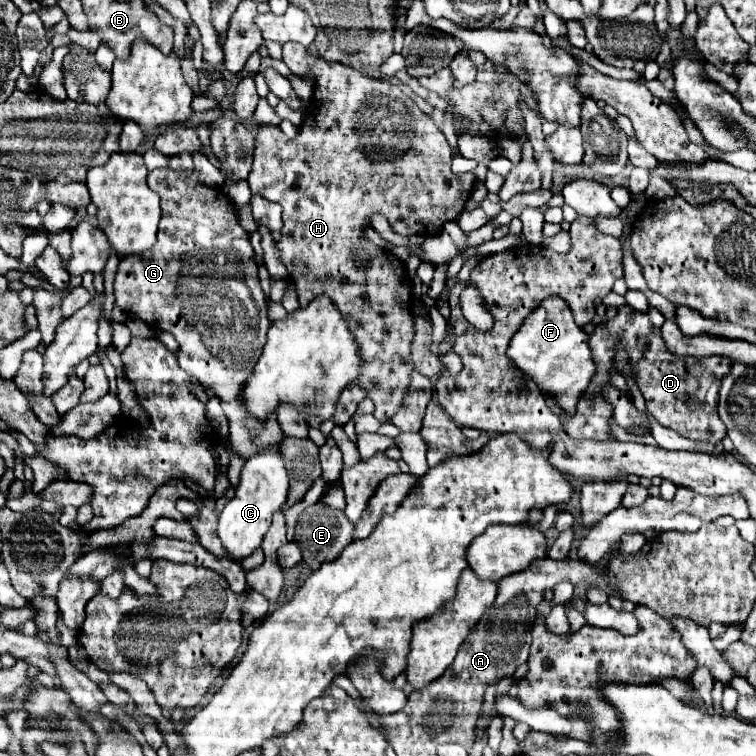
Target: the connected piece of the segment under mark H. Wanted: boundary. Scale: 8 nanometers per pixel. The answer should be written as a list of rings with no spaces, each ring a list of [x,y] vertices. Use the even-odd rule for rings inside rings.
[[[289,43],[289,45],[283,45],[283,61],[285,61],[285,65],[295,73],[295,75],[303,75],[303,73],[307,73],[307,71],[313,71],[315,73],[315,77],[313,77],[313,83],[315,83],[315,87],[313,87],[313,95],[307,103],[307,111],[305,111],[305,117],[303,117],[303,124],[301,125],[301,128],[299,129],[299,133],[295,139],[285,139],[285,135],[279,131],[279,127],[275,127],[275,125],[263,125],[261,129],[259,129],[259,133],[257,133],[257,137],[255,137],[255,159],[253,159],[253,171],[251,171],[251,175],[249,175],[249,187],[251,187],[251,191],[253,193],[259,193],[259,195],[263,195],[263,197],[267,197],[269,201],[275,201],[275,203],[279,203],[281,207],[283,208],[283,213],[282,213],[282,219],[283,219],[283,228],[281,231],[281,239],[279,242],[276,242],[276,247],[280,253],[280,258],[283,264],[291,271],[288,271],[289,278],[293,281],[294,285],[296,285],[296,292],[298,294],[299,298],[299,303],[305,302],[306,304],[309,304],[311,302],[311,299],[313,297],[317,297],[317,295],[327,295],[331,301],[333,301],[333,305],[339,309],[339,313],[343,315],[343,319],[345,319],[345,323],[347,323],[347,327],[351,329],[351,333],[355,335],[355,343],[357,343],[357,347],[359,347],[359,355],[361,355],[361,359],[363,359],[363,367],[361,367],[361,373],[359,373],[359,377],[341,393],[341,397],[339,397],[339,401],[337,401],[337,409],[335,409],[335,413],[333,413],[333,421],[335,421],[335,425],[345,425],[347,421],[351,421],[351,417],[353,417],[353,413],[355,413],[355,409],[357,409],[357,403],[359,401],[362,401],[364,398],[369,397],[369,399],[373,399],[373,403],[375,403],[375,417],[379,419],[379,421],[387,421],[389,417],[393,417],[397,411],[399,411],[399,407],[402,406],[403,399],[407,395],[405,387],[407,387],[407,383],[409,383],[409,373],[411,373],[411,351],[409,351],[409,347],[411,347],[411,341],[413,341],[413,335],[415,335],[415,319],[413,319],[413,297],[411,297],[411,283],[407,283],[407,271],[405,271],[405,265],[403,263],[399,263],[395,257],[391,257],[391,255],[387,255],[387,253],[383,253],[383,255],[373,255],[373,259],[369,259],[369,263],[367,265],[363,265],[363,261],[361,259],[355,259],[355,255],[353,255],[353,248],[358,248],[359,246],[363,245],[363,231],[369,227],[369,221],[371,221],[371,215],[375,215],[375,213],[381,213],[381,215],[385,215],[387,217],[387,221],[389,221],[389,225],[391,225],[391,229],[395,231],[395,233],[399,233],[399,235],[405,235],[405,237],[409,237],[409,235],[437,235],[437,233],[441,233],[441,229],[443,229],[443,223],[447,223],[447,221],[455,221],[459,215],[461,215],[461,211],[465,209],[465,203],[467,203],[467,199],[471,197],[471,191],[473,191],[473,183],[475,183],[475,177],[473,177],[473,173],[463,173],[463,175],[459,174],[454,174],[452,169],[451,169],[451,159],[453,159],[453,147],[449,145],[449,143],[445,143],[445,137],[441,135],[441,131],[433,125],[433,119],[431,117],[427,117],[417,105],[409,105],[409,103],[413,103],[413,101],[409,101],[409,97],[403,93],[403,89],[401,87],[395,87],[395,85],[389,85],[387,81],[377,81],[377,79],[369,79],[369,77],[365,77],[365,75],[361,75],[361,73],[357,73],[355,69],[351,69],[351,67],[347,67],[347,65],[341,65],[341,63],[327,63],[327,61],[321,61],[319,57],[315,57],[315,55],[309,55],[307,53],[307,49],[301,49],[301,45],[297,45],[297,43]],[[317,105],[325,105],[325,113],[321,113],[321,109],[317,109]],[[361,137],[376,137],[373,139],[373,150],[369,150],[369,152],[374,152],[374,153],[380,153],[382,152],[388,152],[388,153],[393,153],[393,154],[388,154],[388,153],[383,153],[382,156],[376,156],[375,154],[372,153],[372,155],[367,155],[367,159],[365,161],[359,161],[361,157],[365,157],[365,149],[361,147]],[[351,155],[355,155],[355,161],[349,161],[349,157]],[[300,267],[303,267],[304,270],[306,271],[311,271],[311,284],[307,284],[307,282],[302,282],[302,275],[304,275],[302,269]],[[397,281],[405,281],[405,289],[393,289],[393,285],[397,285]]]

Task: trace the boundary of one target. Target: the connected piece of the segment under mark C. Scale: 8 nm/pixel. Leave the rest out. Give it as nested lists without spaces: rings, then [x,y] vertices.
[[[263,449],[261,453],[255,453],[249,461],[245,461],[235,497],[227,501],[223,513],[219,515],[217,535],[229,557],[233,557],[235,561],[243,561],[257,547],[261,547],[263,537],[271,527],[271,515],[277,509],[281,509],[283,503],[287,501],[287,489],[289,489],[289,477],[285,471],[281,449],[279,451]]]

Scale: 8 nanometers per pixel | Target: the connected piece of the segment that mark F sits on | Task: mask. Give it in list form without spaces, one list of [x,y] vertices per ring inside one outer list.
[[[547,297],[529,317],[525,317],[509,343],[507,357],[523,379],[535,383],[537,391],[549,395],[567,415],[575,413],[575,405],[595,373],[587,335],[575,325],[569,305],[565,305],[561,297]]]

